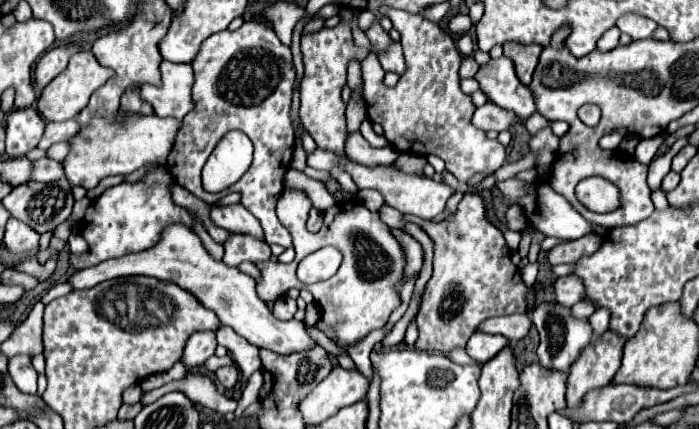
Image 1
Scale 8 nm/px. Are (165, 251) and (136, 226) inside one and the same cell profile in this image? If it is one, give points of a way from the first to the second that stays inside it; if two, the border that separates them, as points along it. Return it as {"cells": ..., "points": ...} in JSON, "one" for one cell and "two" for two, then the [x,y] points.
{"cells":"two","points":[[76,271],[94,267],[109,259],[150,249],[161,242],[162,234],[169,225],[180,223],[193,230]]}

